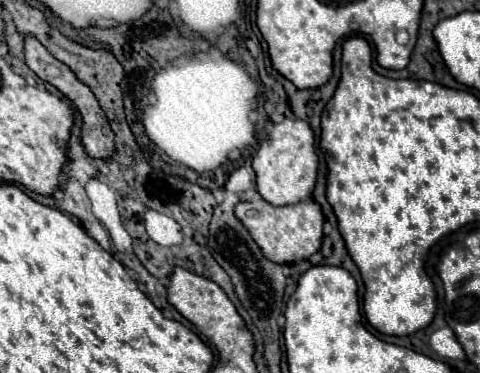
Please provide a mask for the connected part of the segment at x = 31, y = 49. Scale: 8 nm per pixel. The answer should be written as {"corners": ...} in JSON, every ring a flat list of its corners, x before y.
{"corners":[[27,37,27,39,25,39,25,63,29,65,31,71,35,71,35,75,37,75,39,79,43,79,43,81,51,83,53,87,57,87,57,89,75,105,75,109,79,111,81,121,83,121,83,125,81,125,81,143,83,143,83,147,85,147,85,153,87,153,89,157,99,157,99,159,111,157,115,135,113,135,111,127,109,127,109,131,107,131,107,117,105,117,105,113,101,111,101,107,99,107,95,95,89,91,89,87,83,85,83,83,73,75,73,71,71,71,67,65,63,65,61,61,57,61,35,37]]}

